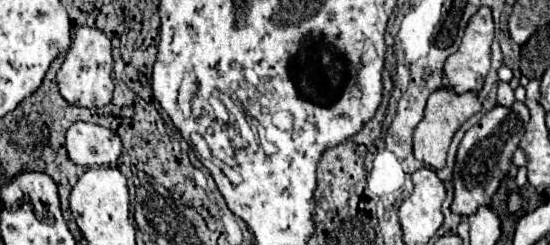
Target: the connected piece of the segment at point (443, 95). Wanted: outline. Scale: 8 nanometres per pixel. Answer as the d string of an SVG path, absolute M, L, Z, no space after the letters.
M441 87L437 91L431 93L429 101L427 101L427 111L423 117L423 123L419 123L419 127L415 129L415 139L413 139L413 153L415 159L419 159L421 163L425 163L427 167L433 169L443 169L447 163L447 151L451 145L451 139L455 135L455 131L473 115L477 115L481 111L481 101L477 99L475 91L457 95L451 87Z

